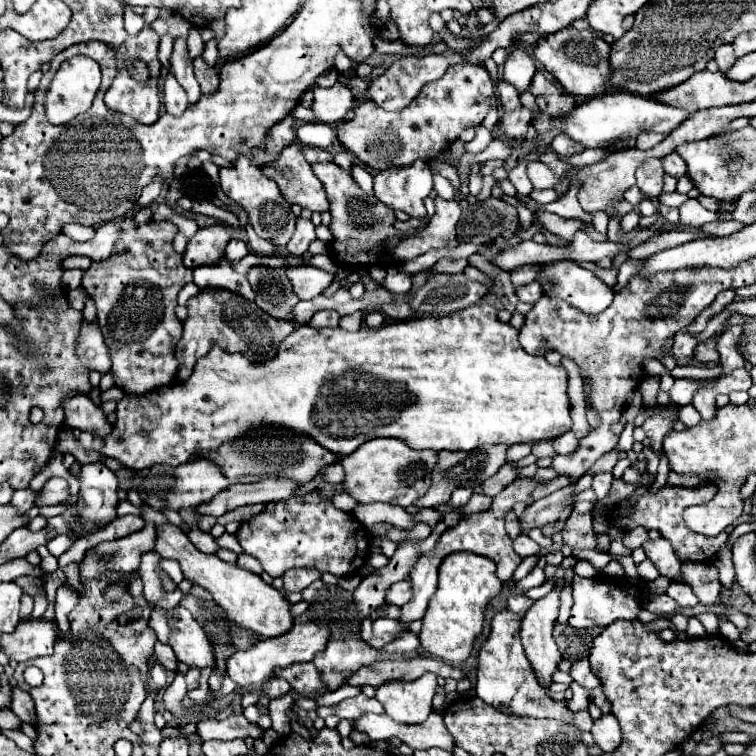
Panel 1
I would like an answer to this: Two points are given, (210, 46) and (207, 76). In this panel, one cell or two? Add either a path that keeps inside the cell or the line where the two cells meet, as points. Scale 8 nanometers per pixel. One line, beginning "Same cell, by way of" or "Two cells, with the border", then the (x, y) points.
Two cells, with the border (200, 57), (203, 61), (205, 61), (207, 65), (209, 65), (209, 67), (219, 67)

